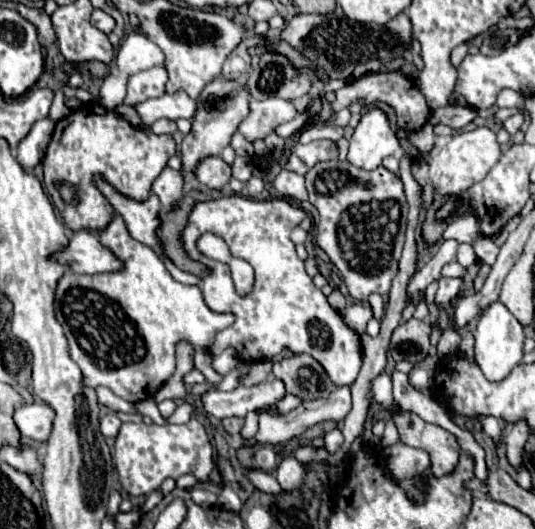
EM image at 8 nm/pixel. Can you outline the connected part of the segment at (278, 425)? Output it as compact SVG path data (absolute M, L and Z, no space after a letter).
M338 386L328 398L318 398L318 400L310 400L310 402L302 402L298 408L294 408L290 414L286 416L272 416L270 412L262 410L260 412L260 430L254 436L254 440L258 444L280 444L286 442L294 436L300 436L302 432L306 432L310 426L318 424L318 422L326 422L326 420L334 420L334 422L342 422L346 418L346 414L352 408L352 398L350 398L350 386Z

